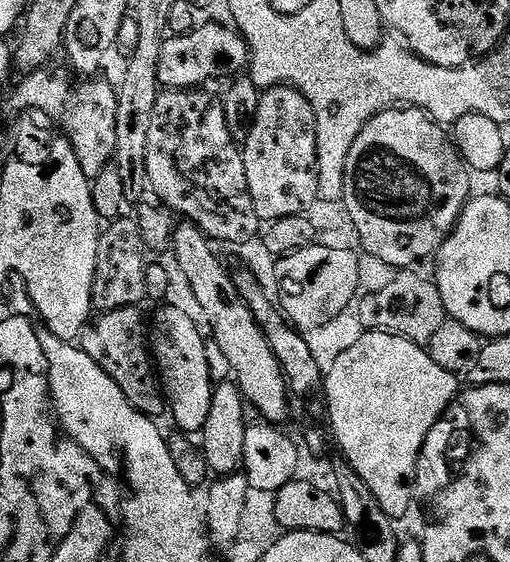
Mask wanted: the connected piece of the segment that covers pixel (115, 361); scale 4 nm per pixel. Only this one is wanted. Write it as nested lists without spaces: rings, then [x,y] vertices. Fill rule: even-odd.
[[[136,306],[99,313],[80,335],[80,349],[103,370],[124,392],[124,396],[141,414],[155,420],[168,410],[162,379],[154,365],[148,333],[148,318]]]

